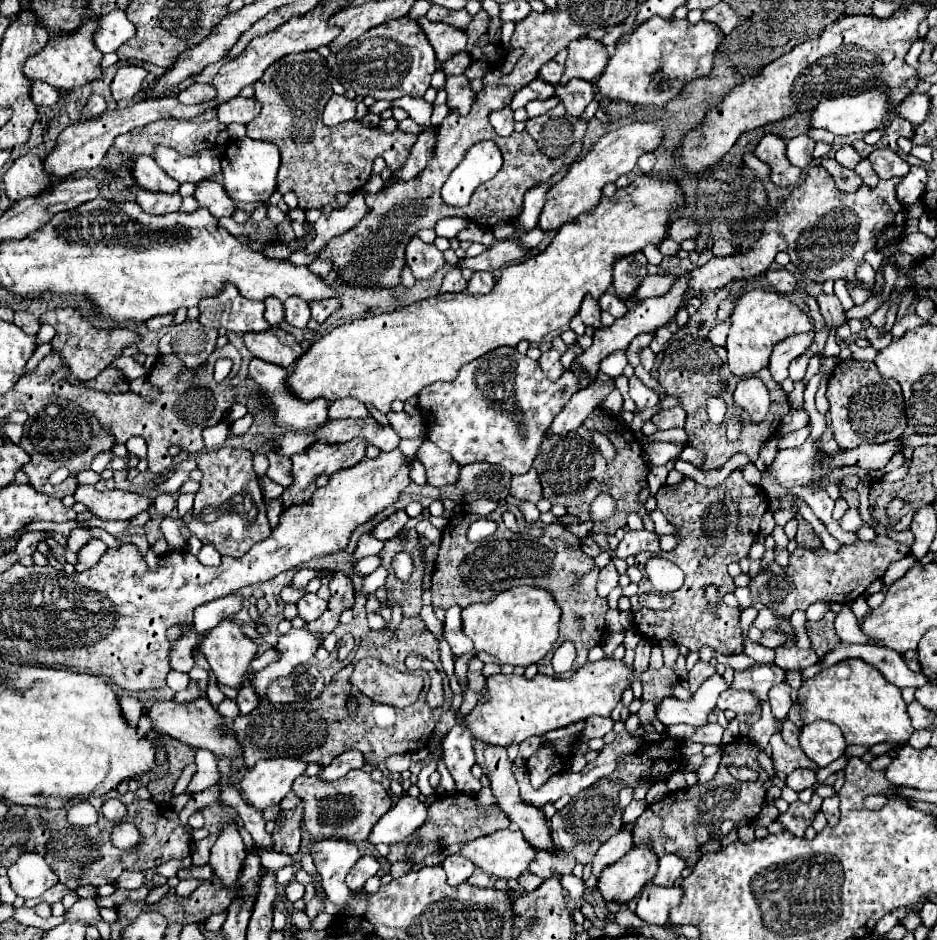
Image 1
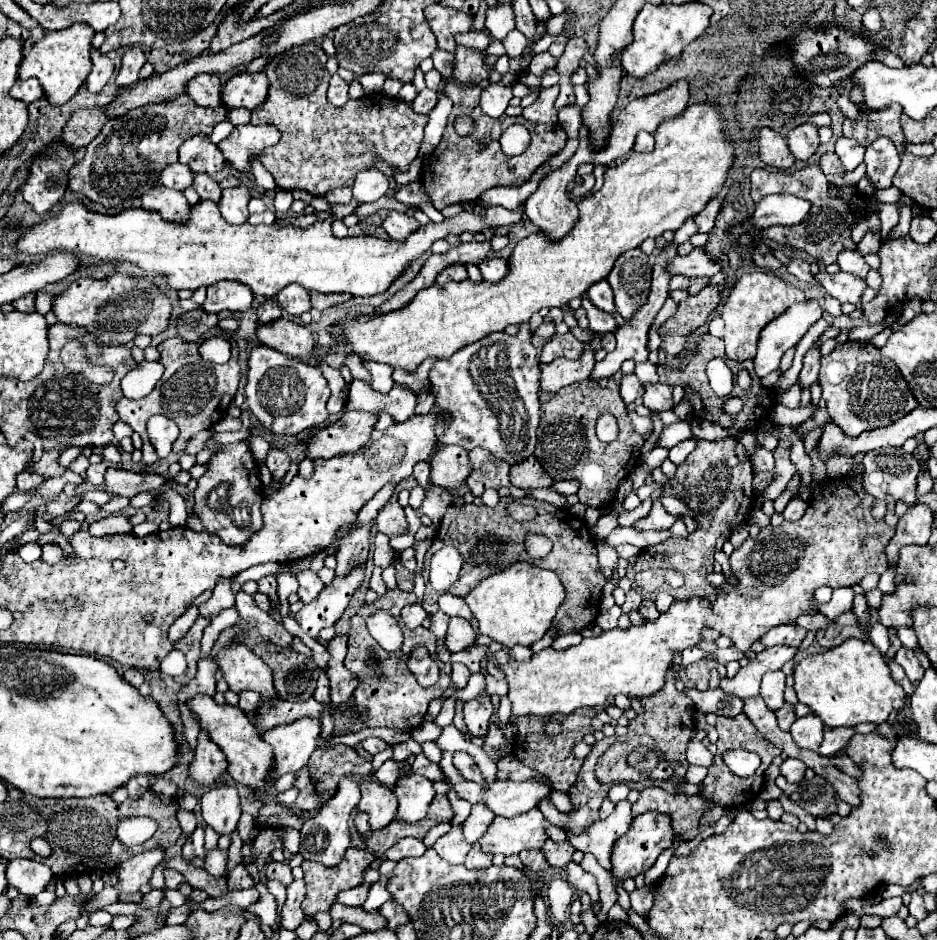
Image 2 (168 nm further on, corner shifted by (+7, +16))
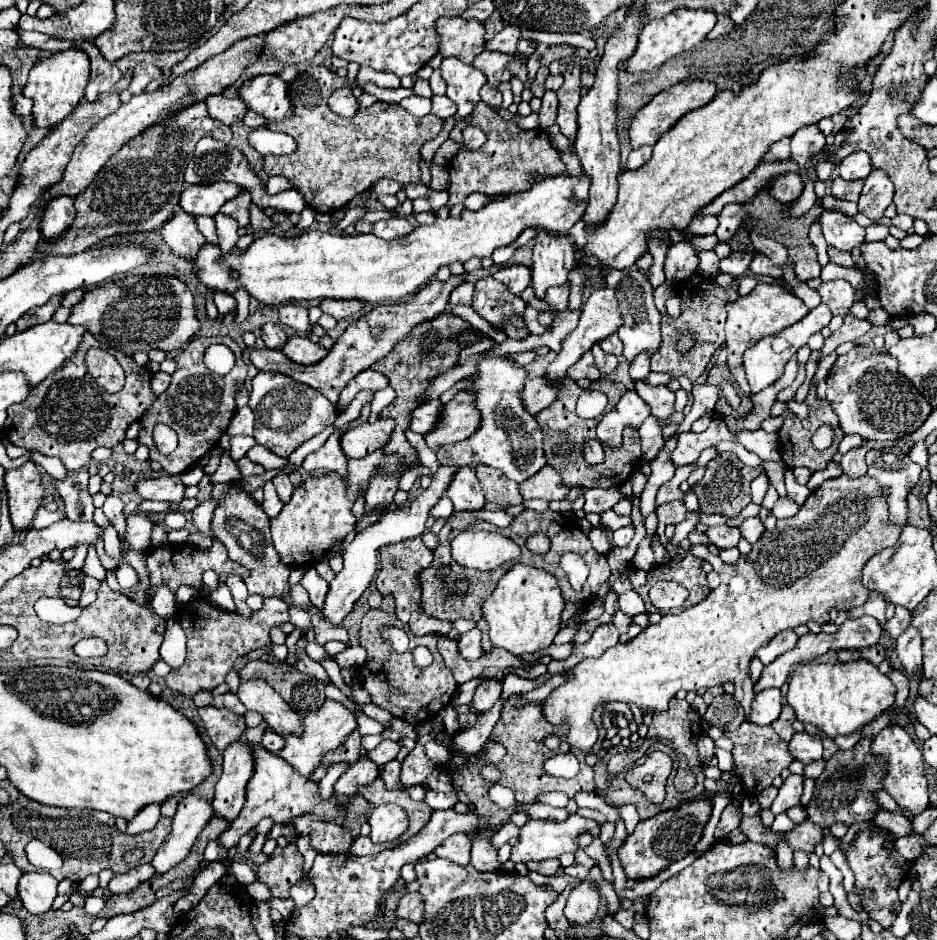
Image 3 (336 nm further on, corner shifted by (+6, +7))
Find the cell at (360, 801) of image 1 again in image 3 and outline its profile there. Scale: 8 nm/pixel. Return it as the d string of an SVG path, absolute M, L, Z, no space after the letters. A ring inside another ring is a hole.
M379 805L369 813L369 825L373 843L395 841L407 829L407 813L399 805Z

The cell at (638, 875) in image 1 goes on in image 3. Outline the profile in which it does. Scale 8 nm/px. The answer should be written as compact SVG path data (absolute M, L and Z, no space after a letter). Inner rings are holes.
M699 797L689 803L683 803L677 809L669 809L651 819L639 821L635 831L625 839L625 843L617 851L625 875L635 881L655 877L659 871L669 867L677 857L685 857L687 853L691 853L693 845L699 841L701 831L703 831L705 823L709 821L709 817L711 817L711 801L705 797ZM675 819L679 823L677 829L675 829Z

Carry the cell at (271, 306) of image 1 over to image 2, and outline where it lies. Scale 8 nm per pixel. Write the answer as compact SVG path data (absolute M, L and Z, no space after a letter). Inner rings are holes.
M268 300L266 304L262 304L262 306L256 310L256 314L258 314L258 320L260 320L260 322L268 324L268 322L278 320L278 318L282 316L282 310L280 310L272 300Z

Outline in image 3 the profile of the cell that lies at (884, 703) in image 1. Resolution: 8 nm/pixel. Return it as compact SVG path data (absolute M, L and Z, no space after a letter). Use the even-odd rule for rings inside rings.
M871 661L853 663L803 663L793 671L787 691L787 703L795 709L797 719L811 723L827 737L851 735L871 723L879 713L895 703L895 685Z

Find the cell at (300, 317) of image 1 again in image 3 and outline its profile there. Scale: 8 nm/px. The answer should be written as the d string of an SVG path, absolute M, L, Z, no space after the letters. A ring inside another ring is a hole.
M287 303L287 305L279 307L279 321L283 325L295 329L297 333L305 333L311 329L307 309L301 305L295 305L295 303Z

